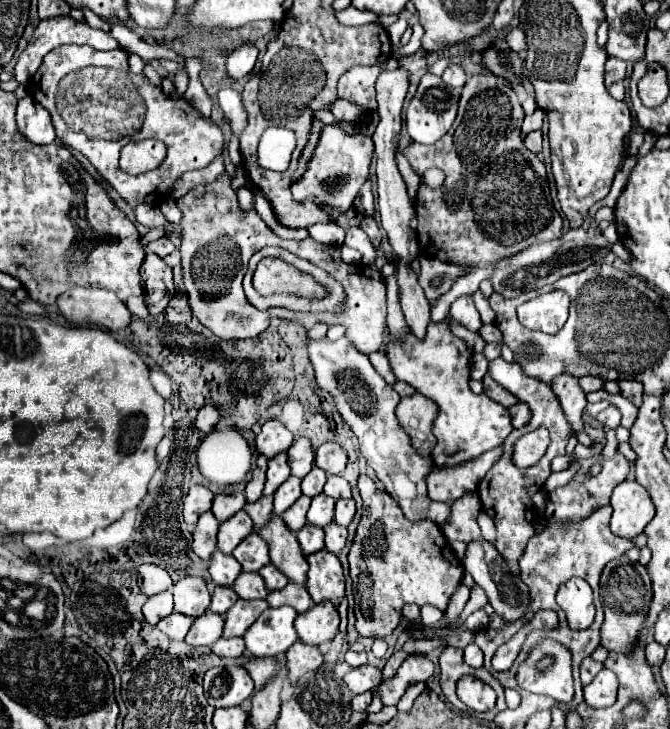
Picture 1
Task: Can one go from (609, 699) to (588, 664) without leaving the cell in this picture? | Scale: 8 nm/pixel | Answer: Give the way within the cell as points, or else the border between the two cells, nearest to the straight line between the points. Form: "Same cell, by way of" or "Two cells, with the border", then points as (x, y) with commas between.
Two cells, with the border (583, 687), (588, 686), (588, 684), (590, 684), (590, 682), (592, 682), (592, 680), (594, 680), (594, 678), (605, 667)

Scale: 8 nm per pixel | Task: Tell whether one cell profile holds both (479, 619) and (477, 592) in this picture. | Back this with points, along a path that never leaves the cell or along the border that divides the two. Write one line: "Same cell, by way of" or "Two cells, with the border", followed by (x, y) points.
Two cells, with the border (463, 623), (472, 613), (476, 612), (477, 610), (484, 609)

